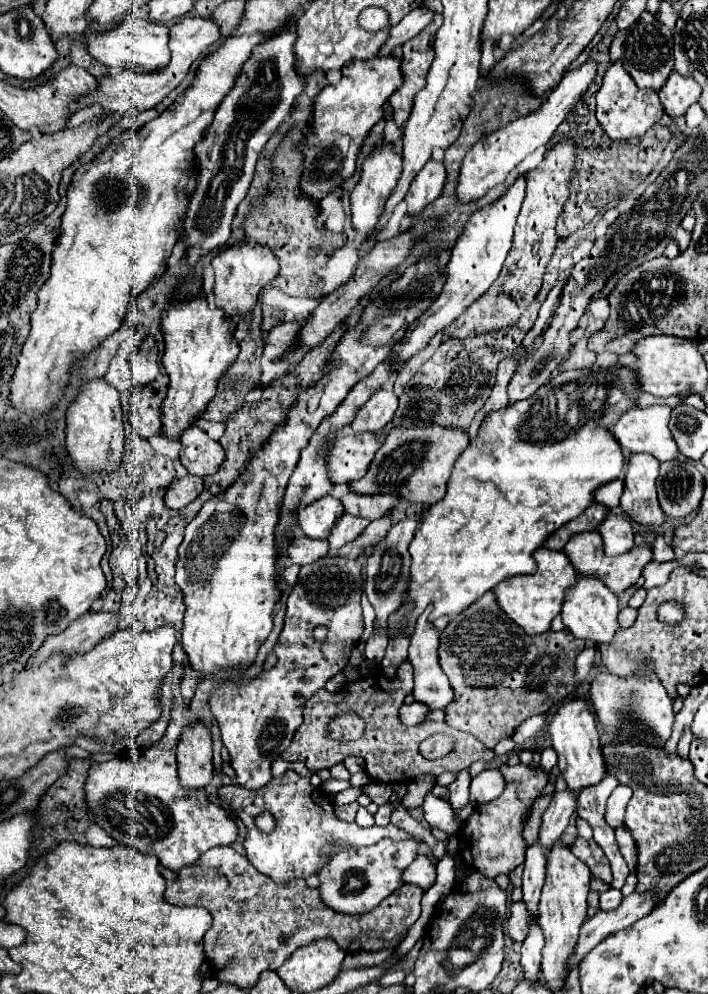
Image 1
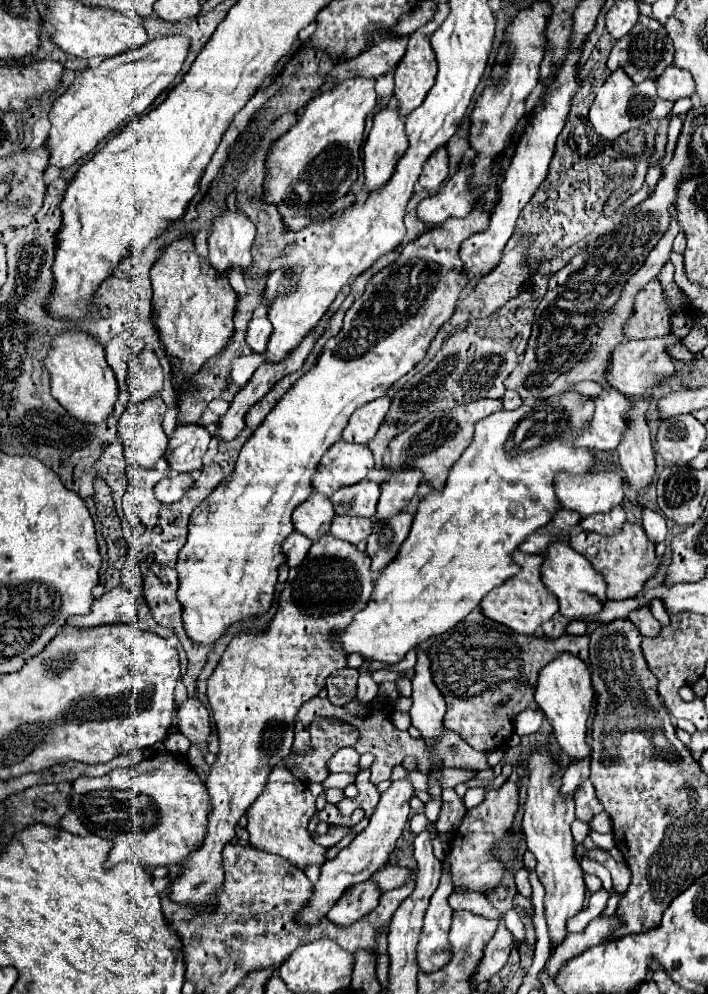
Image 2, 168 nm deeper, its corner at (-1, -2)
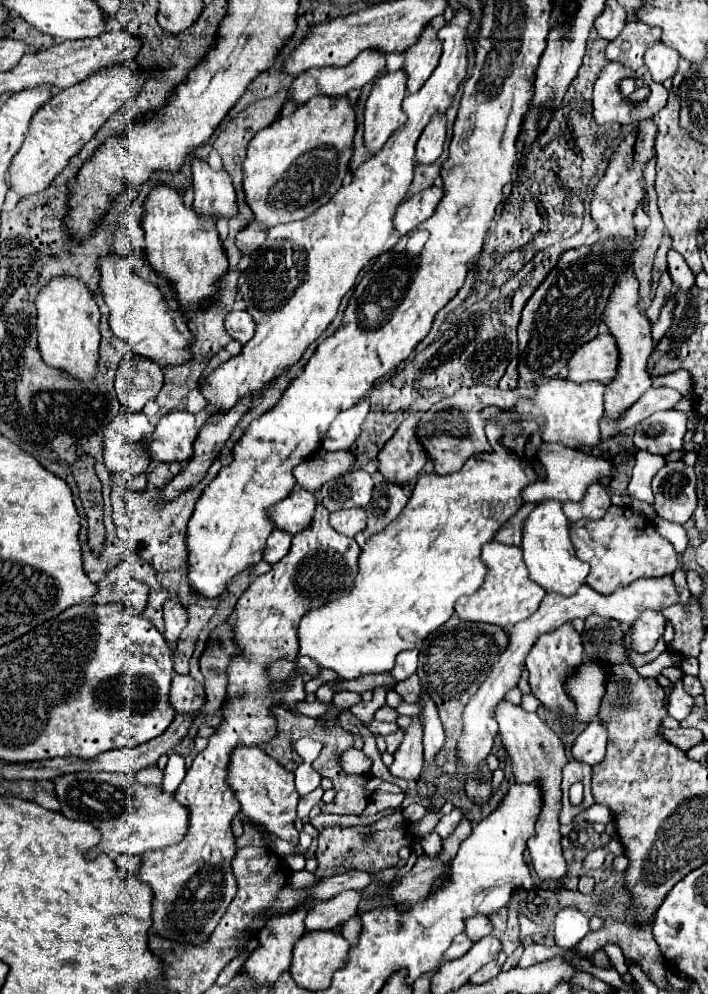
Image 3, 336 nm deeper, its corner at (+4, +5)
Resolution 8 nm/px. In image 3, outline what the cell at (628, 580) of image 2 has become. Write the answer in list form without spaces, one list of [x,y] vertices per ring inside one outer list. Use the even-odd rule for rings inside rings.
[[[612,505],[608,513],[598,521],[578,521],[572,523],[570,531],[576,557],[590,565],[590,573],[586,585],[590,585],[598,593],[612,593],[618,587],[626,587],[642,577],[660,577],[670,575],[678,569],[678,553],[672,543],[664,539],[650,521],[632,513],[630,507]],[[576,529],[584,529],[590,535],[590,543],[576,535]]]

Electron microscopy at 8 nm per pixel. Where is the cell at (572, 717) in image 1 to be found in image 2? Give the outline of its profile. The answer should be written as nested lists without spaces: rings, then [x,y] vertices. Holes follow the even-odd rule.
[[[567,652],[559,654],[555,660],[539,670],[535,702],[551,722],[561,750],[571,758],[585,758],[591,752],[587,744],[587,718],[593,708],[593,686],[587,664]]]

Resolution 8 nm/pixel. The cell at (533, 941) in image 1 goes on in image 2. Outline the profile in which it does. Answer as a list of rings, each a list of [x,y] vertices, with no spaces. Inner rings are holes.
[[[591,756],[581,758],[581,760],[573,760],[563,776],[563,794],[573,794],[573,790],[577,788],[577,784],[581,784],[583,780],[589,778],[589,766],[591,766]]]

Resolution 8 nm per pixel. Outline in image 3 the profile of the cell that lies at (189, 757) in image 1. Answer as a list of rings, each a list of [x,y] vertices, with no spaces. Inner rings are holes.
[[[174,675],[172,679],[172,689],[170,689],[170,703],[176,713],[200,713],[204,707],[206,695],[204,687],[194,681],[190,675]]]

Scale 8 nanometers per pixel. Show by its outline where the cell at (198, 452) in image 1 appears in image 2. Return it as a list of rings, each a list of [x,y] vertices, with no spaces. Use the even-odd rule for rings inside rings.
[[[183,424],[171,434],[165,458],[171,470],[191,472],[203,466],[203,456],[209,446],[209,432],[199,424]]]

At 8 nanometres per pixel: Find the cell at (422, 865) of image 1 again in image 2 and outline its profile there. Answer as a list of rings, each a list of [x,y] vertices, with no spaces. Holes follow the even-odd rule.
[[[387,864],[385,868],[381,868],[381,872],[373,874],[371,880],[379,886],[381,892],[385,892],[385,890],[393,890],[393,888],[401,886],[409,876],[413,876],[413,870],[399,868],[399,866],[389,866]]]

